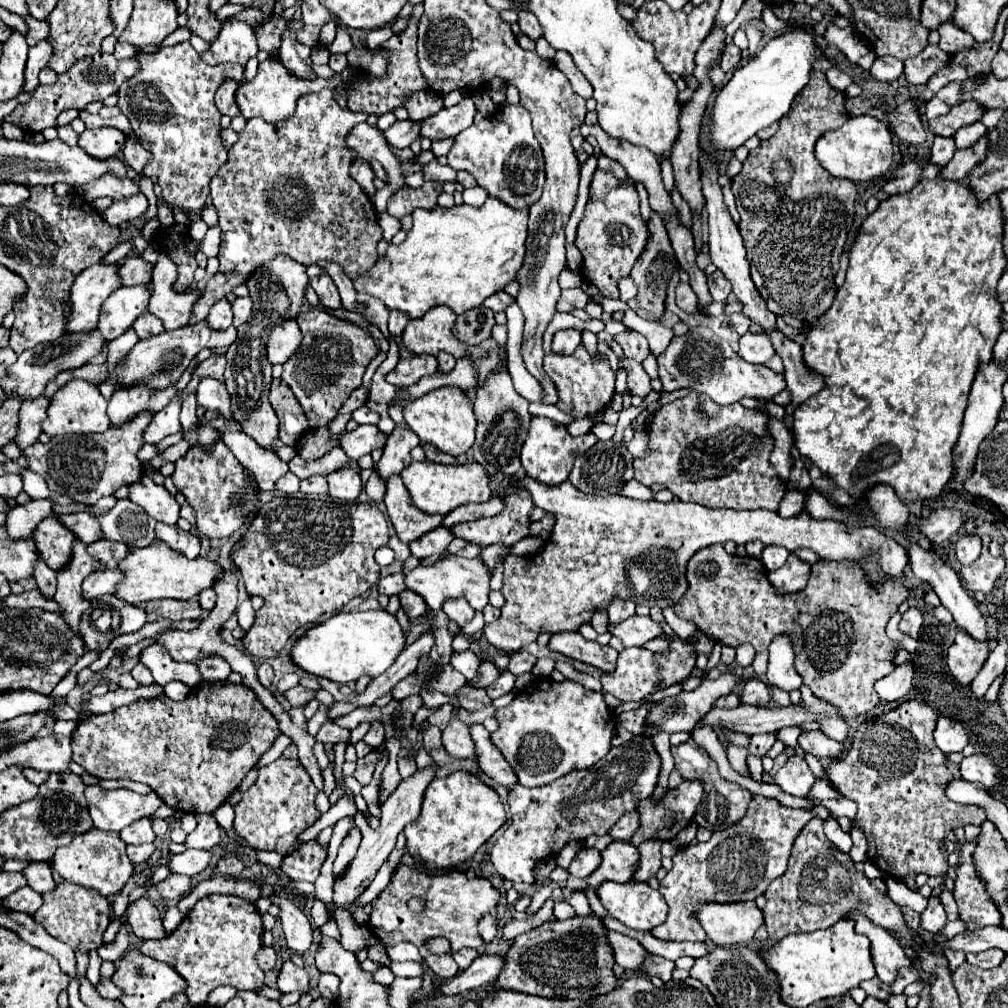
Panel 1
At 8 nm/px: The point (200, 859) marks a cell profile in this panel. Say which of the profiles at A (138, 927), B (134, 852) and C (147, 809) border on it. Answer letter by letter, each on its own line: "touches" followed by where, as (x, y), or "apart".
A: apart
B: apart
C: apart

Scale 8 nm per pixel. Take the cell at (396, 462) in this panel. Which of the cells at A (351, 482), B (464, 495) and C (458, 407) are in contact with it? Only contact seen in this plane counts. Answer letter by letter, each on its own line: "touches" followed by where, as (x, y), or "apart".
A: apart
B: touches (405, 467)
C: touches (415, 434)

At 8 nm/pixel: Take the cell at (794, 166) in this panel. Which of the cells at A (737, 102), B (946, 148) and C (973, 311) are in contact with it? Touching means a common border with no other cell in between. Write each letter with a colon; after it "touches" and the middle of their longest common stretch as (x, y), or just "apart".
A: touches (796, 97)
B: apart
C: touches (827, 309)

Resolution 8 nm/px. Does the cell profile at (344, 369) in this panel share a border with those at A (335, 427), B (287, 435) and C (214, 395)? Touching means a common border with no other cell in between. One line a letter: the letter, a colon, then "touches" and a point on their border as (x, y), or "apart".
A: touches (333, 419)
B: touches (298, 401)
C: apart

